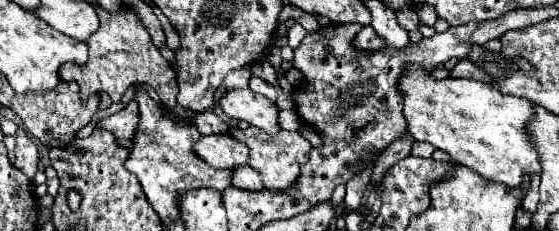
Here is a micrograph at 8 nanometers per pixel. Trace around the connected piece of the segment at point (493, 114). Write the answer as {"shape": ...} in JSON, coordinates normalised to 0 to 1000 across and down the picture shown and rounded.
{"shape":[[[744,273],[730,281],[719,316],[719,342],[712,342],[716,403],[723,420],[723,506],[730,532],[730,576],[741,584],[744,610],[766,610],[787,654],[798,654],[812,706],[834,714],[855,758],[902,792],[909,810],[927,810],[934,792],[934,758],[966,749],[966,697],[962,662],[948,628],[948,584],[941,567],[955,472],[952,446],[937,420],[919,411],[898,411],[894,385],[880,359],[859,359],[848,342],[773,342],[773,325],[758,299],[751,299]]]}

